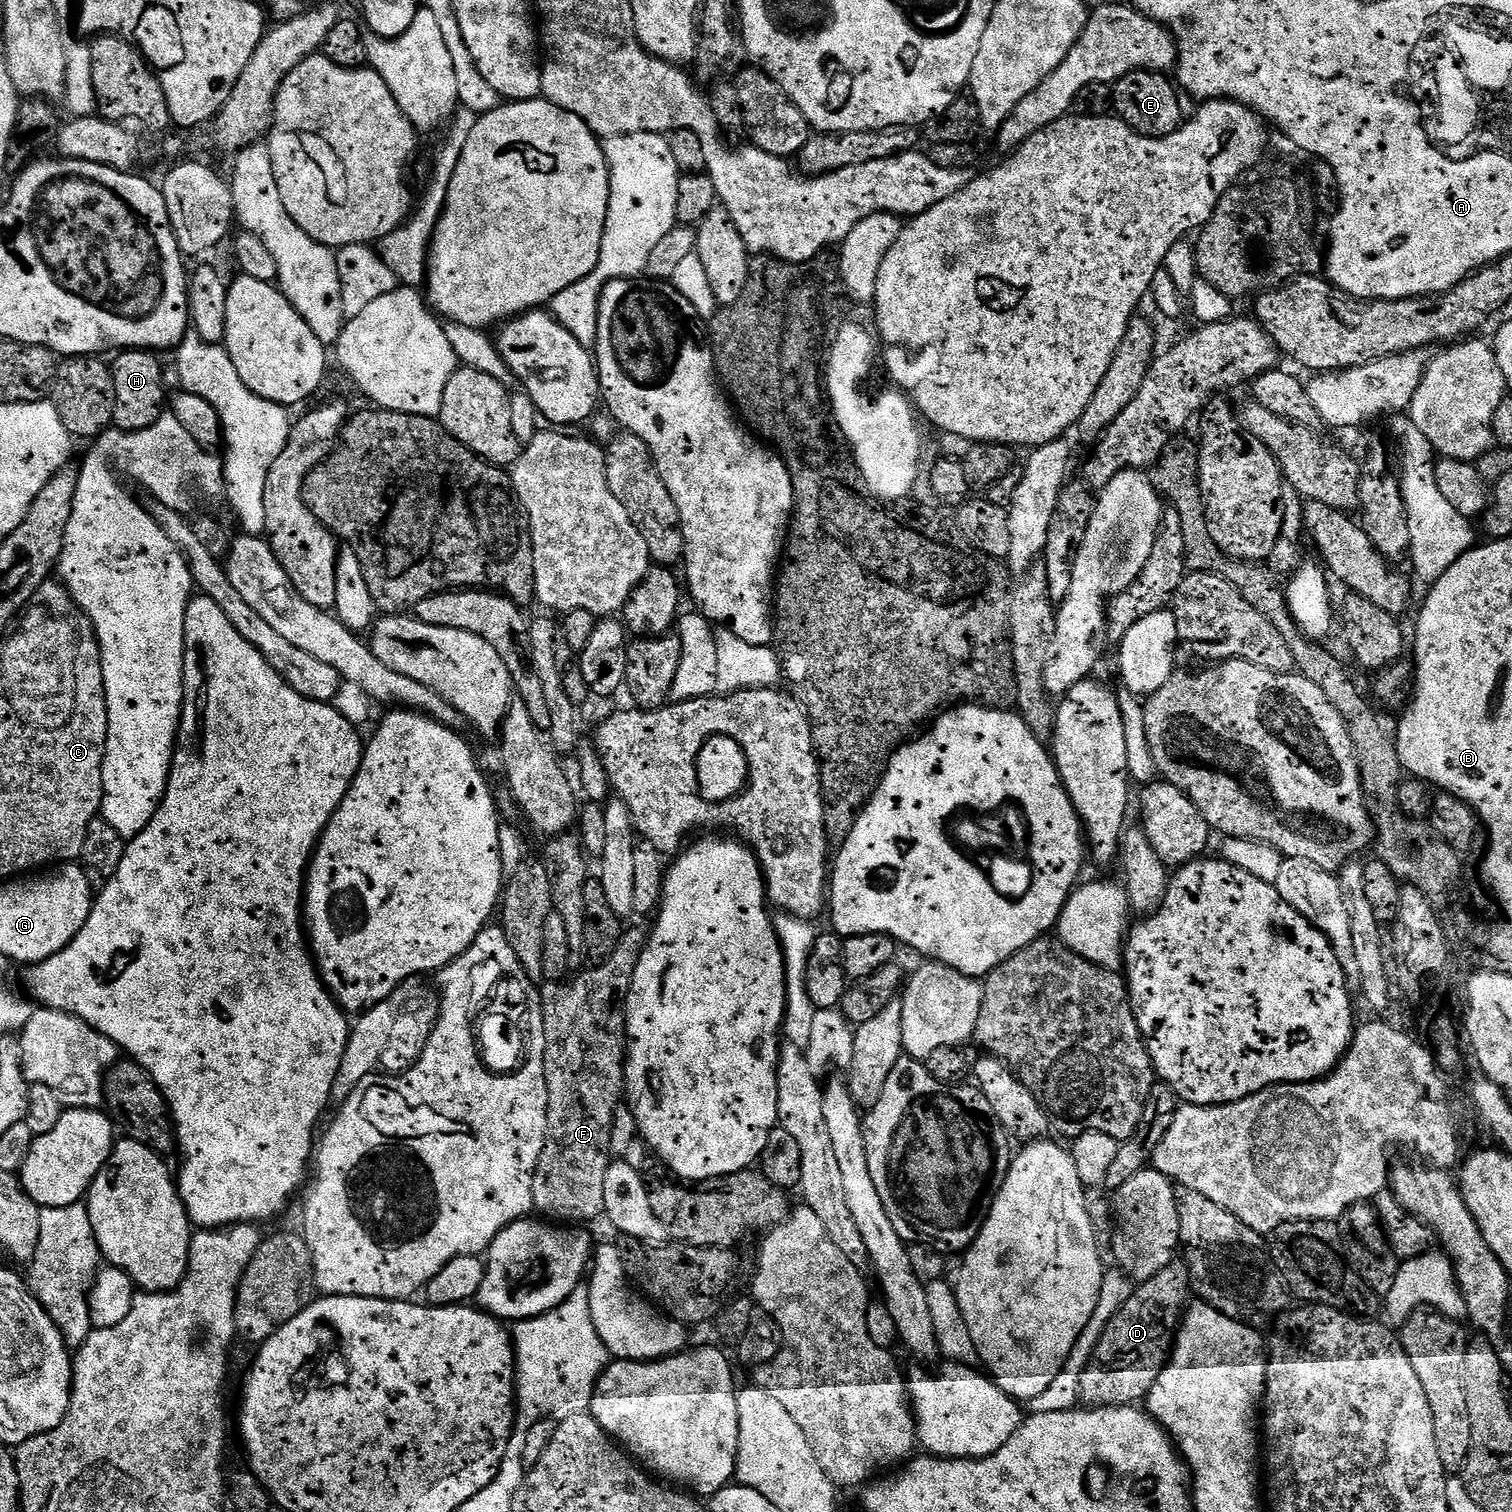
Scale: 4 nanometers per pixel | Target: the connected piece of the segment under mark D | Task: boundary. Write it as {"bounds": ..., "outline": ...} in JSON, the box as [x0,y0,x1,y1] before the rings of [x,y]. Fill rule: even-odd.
{"bounds":[1080,1262,1190,1408],"outline":[[[1183,1262],[1167,1264],[1133,1291],[1118,1314],[1110,1318],[1096,1347],[1094,1362],[1080,1379],[1080,1398],[1087,1407],[1126,1408],[1139,1405],[1147,1397],[1172,1354],[1182,1317],[1190,1304],[1188,1292],[1190,1296],[1188,1265]]]}

